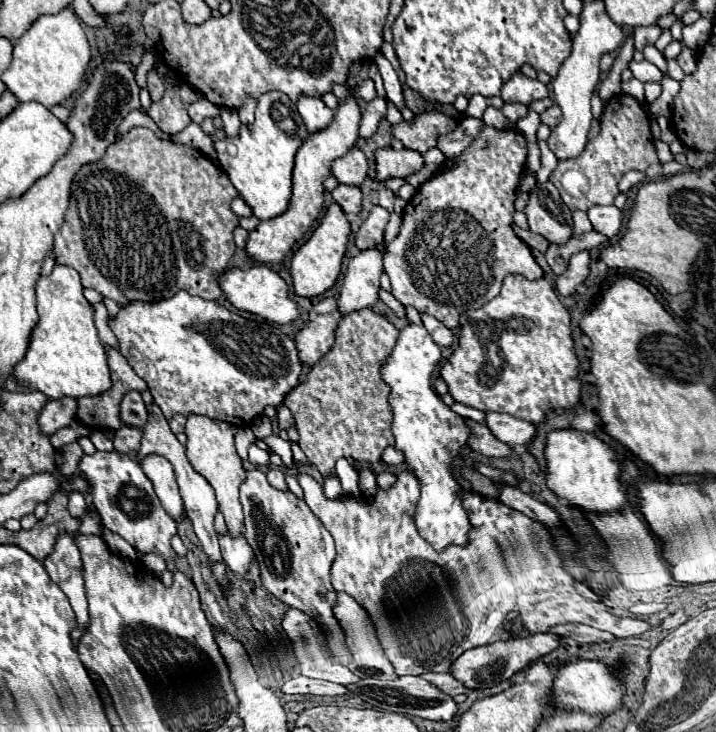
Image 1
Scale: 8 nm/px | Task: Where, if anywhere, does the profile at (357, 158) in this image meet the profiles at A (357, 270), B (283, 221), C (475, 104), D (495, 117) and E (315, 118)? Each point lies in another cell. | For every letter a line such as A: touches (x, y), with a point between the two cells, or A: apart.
A: apart
B: touches (338, 157)
C: apart
D: apart
E: apart

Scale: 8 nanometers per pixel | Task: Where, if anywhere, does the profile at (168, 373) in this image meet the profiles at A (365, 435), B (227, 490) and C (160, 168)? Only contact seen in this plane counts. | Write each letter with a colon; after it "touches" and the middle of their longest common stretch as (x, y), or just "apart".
A: touches (288, 392)
B: touches (213, 419)
C: touches (168, 297)

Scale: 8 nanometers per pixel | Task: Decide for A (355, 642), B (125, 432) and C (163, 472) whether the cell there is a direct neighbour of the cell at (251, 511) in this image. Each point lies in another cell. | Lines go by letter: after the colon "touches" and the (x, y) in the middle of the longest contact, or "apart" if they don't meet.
A: touches (340, 627)
B: apart
C: apart

